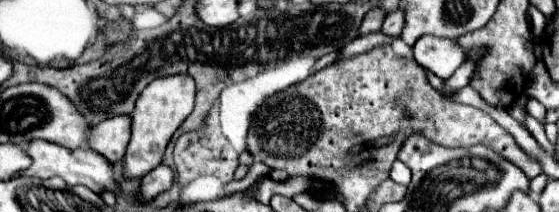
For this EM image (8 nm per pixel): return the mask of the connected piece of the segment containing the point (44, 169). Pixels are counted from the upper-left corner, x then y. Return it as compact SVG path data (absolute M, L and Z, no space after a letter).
M34 139L26 145L26 153L32 159L32 165L24 171L20 171L18 175L28 175L28 177L38 177L38 179L50 179L50 177L62 177L68 185L84 185L92 191L104 191L104 189L116 189L116 183L112 181L112 165L102 157L96 155L96 151L88 149L88 147L78 147L74 151L64 149L56 143L48 143L48 141L40 141Z

